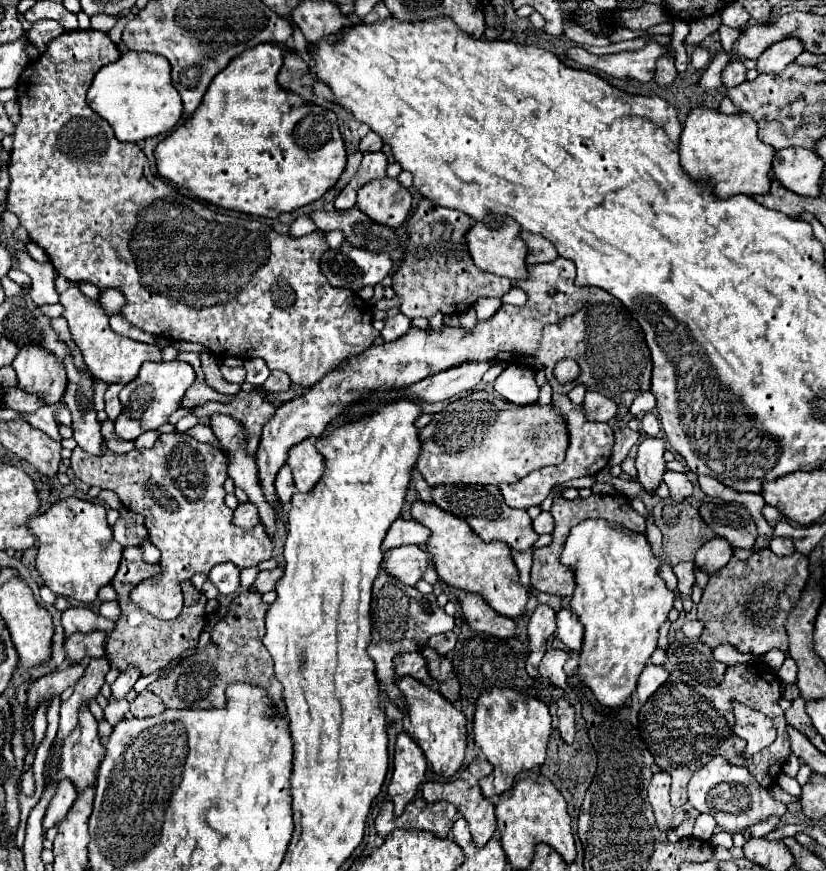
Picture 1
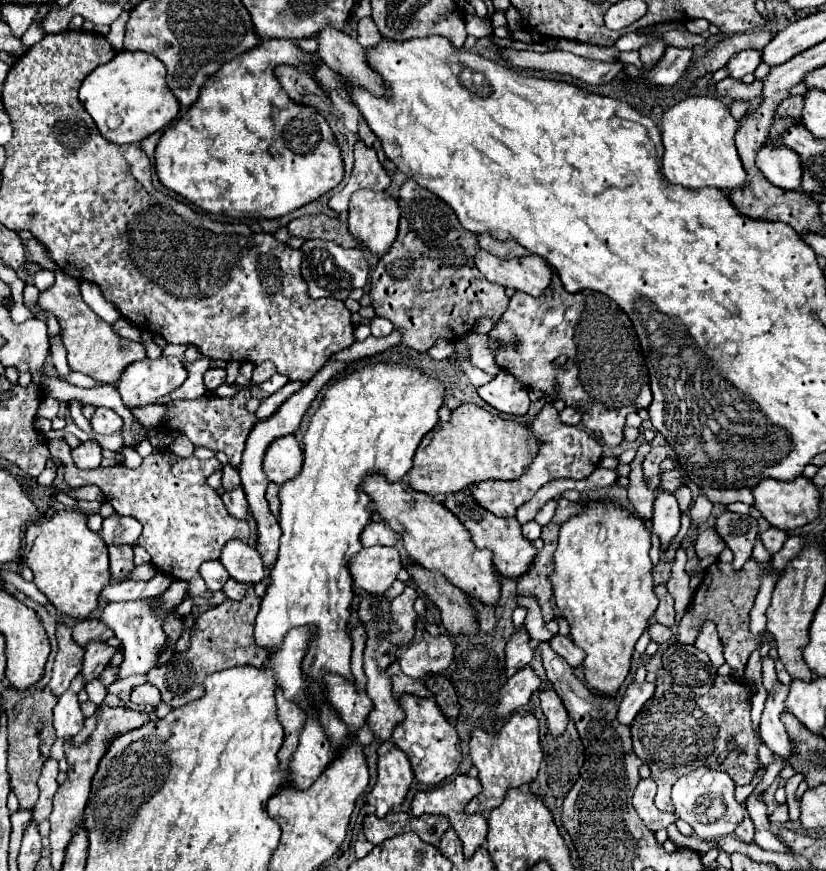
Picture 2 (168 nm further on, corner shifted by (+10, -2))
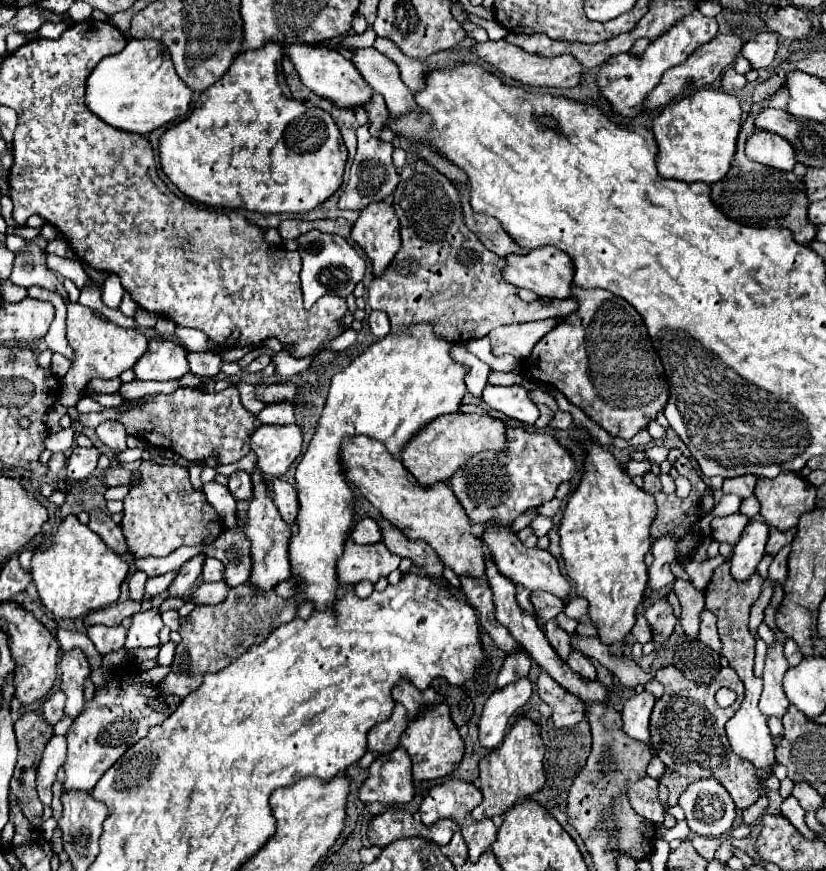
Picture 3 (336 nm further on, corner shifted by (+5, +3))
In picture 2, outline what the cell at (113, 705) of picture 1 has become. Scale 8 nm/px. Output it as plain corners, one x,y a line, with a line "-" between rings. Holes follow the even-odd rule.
127,676
127,678
117,680
115,684
111,684
111,686
108,687
108,693
119,696
119,698
127,704
127,702
129,702
129,694
131,694
137,686
141,686
141,684
145,684
145,682
147,682
147,676

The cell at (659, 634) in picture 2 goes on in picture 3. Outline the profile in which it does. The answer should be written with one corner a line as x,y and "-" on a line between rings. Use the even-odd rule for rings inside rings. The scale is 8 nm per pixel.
638,613
636,617
636,625
632,627
632,635
640,641
640,643
648,643
654,639
654,631
650,631
650,623
646,623
644,615

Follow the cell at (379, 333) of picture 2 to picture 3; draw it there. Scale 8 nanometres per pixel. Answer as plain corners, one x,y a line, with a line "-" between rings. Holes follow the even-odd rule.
372,311
370,317
368,317
368,325
370,325
370,331
372,331
376,337
386,337
386,335
390,333
388,315
382,313
382,311

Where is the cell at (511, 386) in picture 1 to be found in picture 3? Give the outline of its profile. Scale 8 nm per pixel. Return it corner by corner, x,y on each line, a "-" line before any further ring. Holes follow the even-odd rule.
486,385
482,399
496,411
518,419
522,423
534,425
538,419
538,407
532,403
528,391
522,385
510,385
510,387
500,387
500,385

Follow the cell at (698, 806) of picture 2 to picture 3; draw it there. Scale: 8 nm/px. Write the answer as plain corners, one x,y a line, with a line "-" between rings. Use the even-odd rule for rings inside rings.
696,779
680,795
678,805
686,813
688,827
702,837
728,833
736,819
736,805
718,779

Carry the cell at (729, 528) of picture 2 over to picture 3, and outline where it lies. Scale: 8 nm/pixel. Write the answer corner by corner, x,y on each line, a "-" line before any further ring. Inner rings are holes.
750,521
734,545
732,551
732,575
738,581
746,581
752,573
756,573
756,565
764,557
764,545
768,541
768,527
762,521

